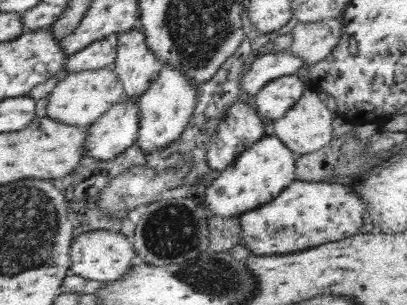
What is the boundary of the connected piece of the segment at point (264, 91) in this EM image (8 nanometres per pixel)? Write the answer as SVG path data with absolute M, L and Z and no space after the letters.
M302 73L280 76L265 83L263 88L251 99L257 112L269 123L285 116L285 113L299 102L306 90Z

